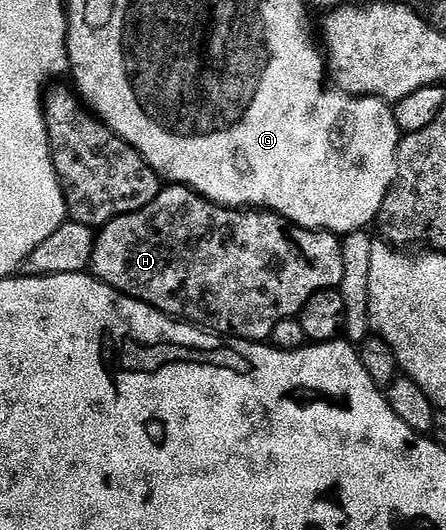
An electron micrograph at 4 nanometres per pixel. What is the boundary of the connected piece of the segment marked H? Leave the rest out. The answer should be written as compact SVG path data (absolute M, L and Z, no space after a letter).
M167 185L160 190L157 197L153 197L153 201L149 201L149 205L145 205L145 209L125 213L98 228L89 271L95 278L100 279L105 285L117 289L122 295L128 295L145 305L155 307L161 313L170 315L172 319L198 325L220 337L267 341L270 340L277 321L296 318L303 310L305 301L309 301L309 297L313 297L313 293L324 291L330 287L339 288L343 280L343 244L340 236L335 235L332 231L310 231L307 227L298 227L295 223L281 218L274 211L220 207L219 204L211 203L202 195L197 194L192 187Z

